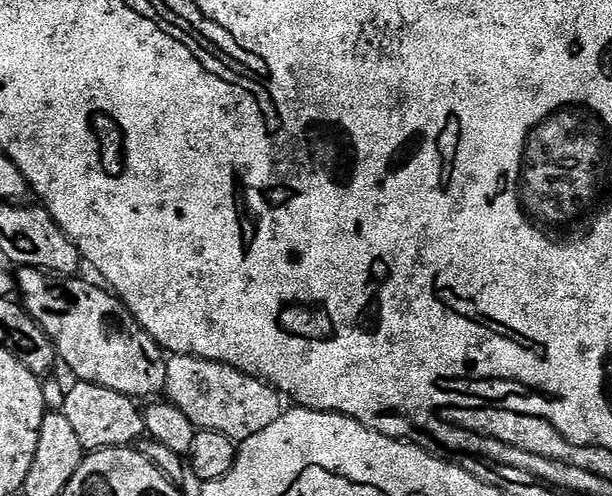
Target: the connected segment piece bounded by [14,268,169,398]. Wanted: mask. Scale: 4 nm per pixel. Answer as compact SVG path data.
M20 268L15 273L16 292L22 301L24 309L33 316L34 319L42 326L42 330L50 338L50 342L56 347L56 354L61 365L65 364L70 371L76 375L77 381L86 384L97 384L98 386L106 386L106 390L118 390L118 394L126 394L133 398L141 398L140 396L152 396L148 398L156 398L156 396L165 391L167 386L167 364L169 357L158 342L154 342L154 338L150 338L150 334L146 334L146 330L137 320L130 314L128 307L123 304L120 297L113 294L107 287L101 286L99 283L91 284L88 280L80 280L76 276L53 276L51 272L41 272L38 268Z

